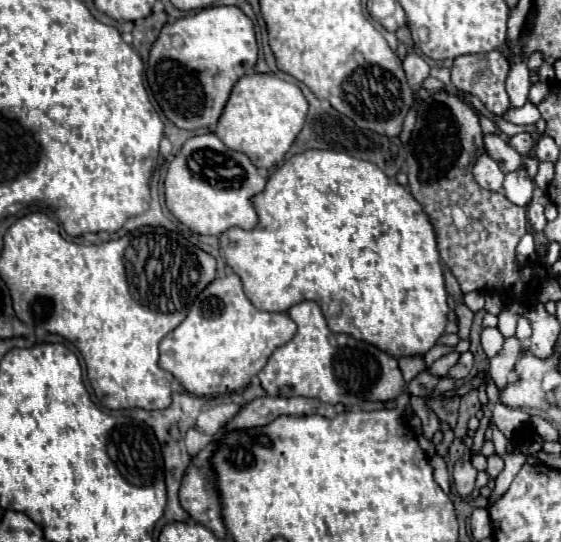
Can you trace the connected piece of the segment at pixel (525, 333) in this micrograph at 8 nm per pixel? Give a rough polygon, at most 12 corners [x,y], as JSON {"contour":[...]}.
{"contour":[[521,315],[515,336],[527,340],[531,336],[531,322]]}

